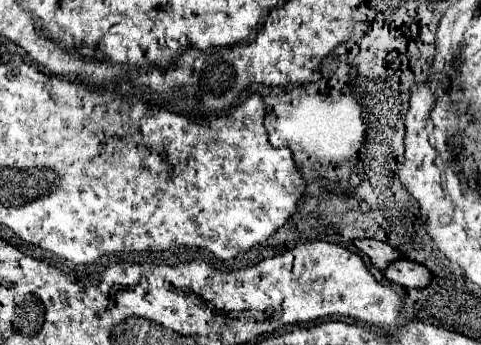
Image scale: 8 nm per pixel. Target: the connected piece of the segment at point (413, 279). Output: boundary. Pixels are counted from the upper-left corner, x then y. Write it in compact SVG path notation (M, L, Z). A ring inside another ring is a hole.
M396 260L396 264L390 264L384 270L384 276L404 288L426 288L432 282L432 272L426 266L410 260Z

